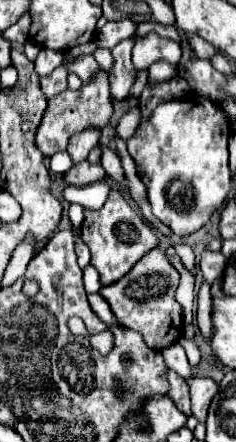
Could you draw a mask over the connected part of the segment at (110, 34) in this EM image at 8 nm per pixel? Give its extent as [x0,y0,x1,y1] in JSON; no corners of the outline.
[96,20,136,48]

